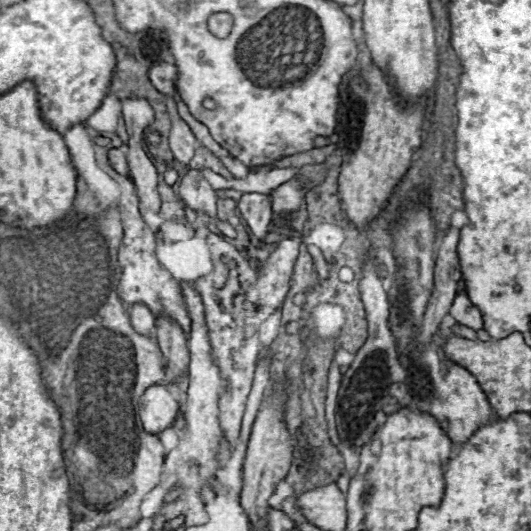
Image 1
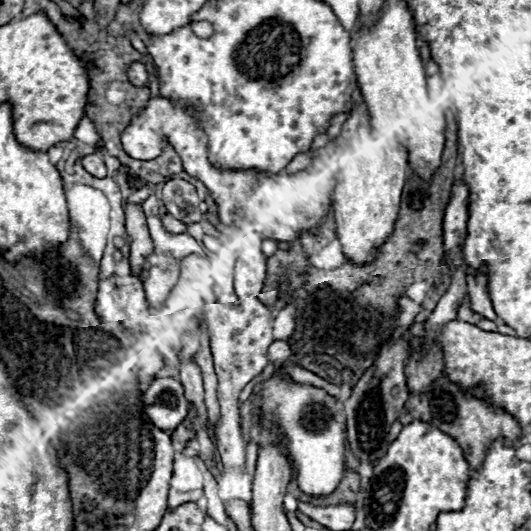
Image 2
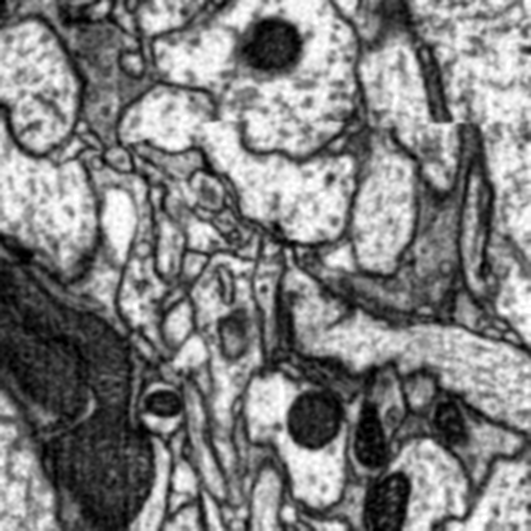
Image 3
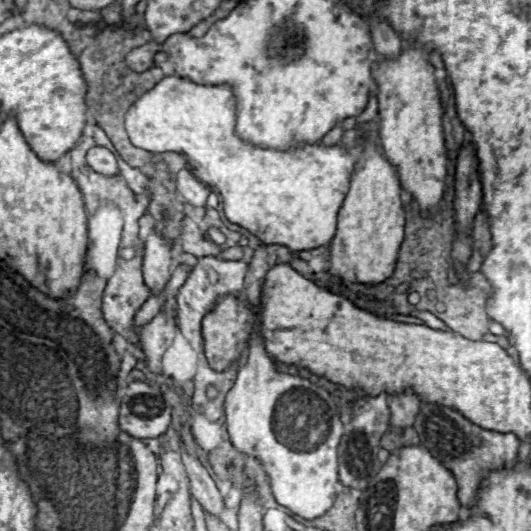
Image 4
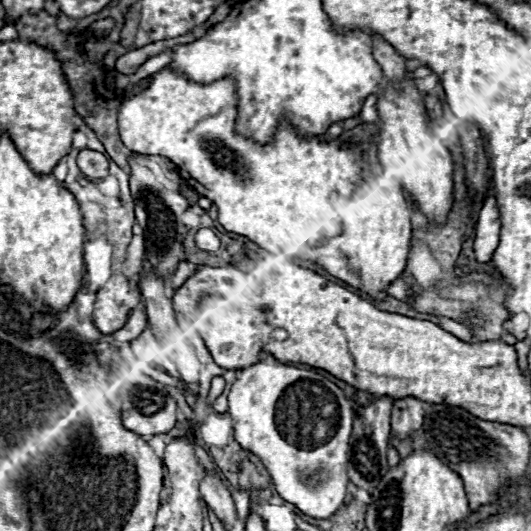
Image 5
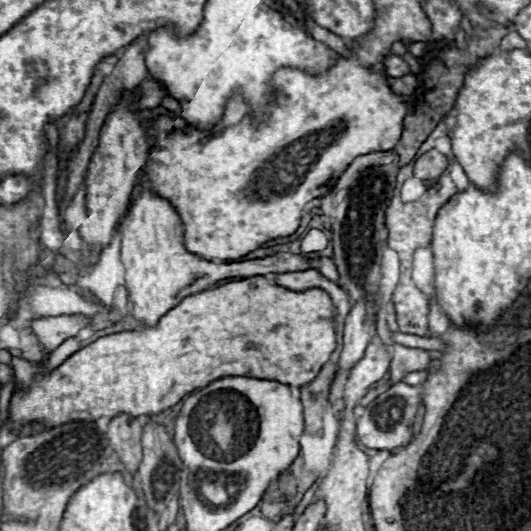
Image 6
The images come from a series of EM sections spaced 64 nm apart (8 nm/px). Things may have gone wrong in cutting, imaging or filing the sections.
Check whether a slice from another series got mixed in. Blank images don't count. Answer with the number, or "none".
none

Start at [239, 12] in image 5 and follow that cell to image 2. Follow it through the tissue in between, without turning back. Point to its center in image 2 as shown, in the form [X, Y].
[258, 114]

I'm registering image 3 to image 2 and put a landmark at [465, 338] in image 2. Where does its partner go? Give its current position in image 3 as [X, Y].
[464, 343]

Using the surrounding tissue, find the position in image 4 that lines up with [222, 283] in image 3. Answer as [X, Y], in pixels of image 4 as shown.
[209, 284]

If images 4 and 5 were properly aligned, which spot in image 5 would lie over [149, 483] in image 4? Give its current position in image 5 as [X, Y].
[155, 478]

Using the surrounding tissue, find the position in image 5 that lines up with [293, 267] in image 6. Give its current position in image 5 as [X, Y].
[227, 266]

